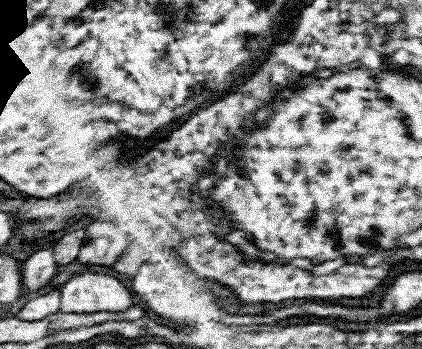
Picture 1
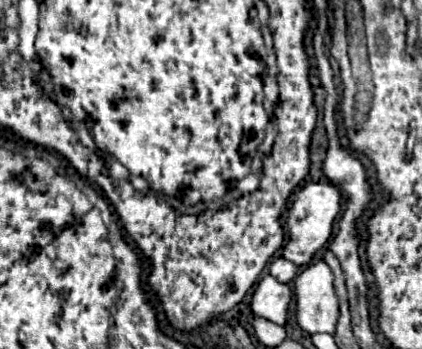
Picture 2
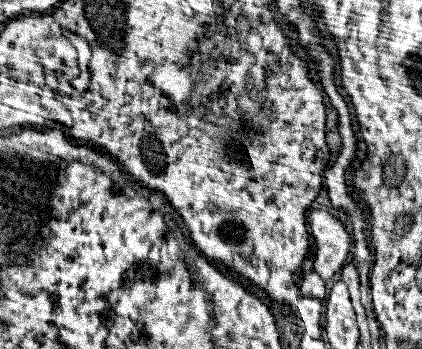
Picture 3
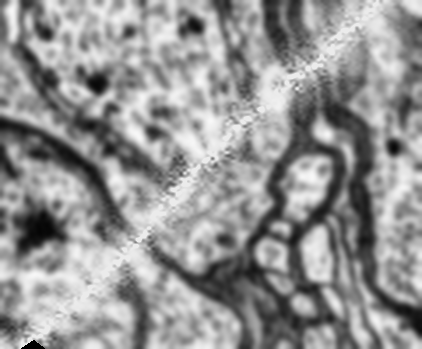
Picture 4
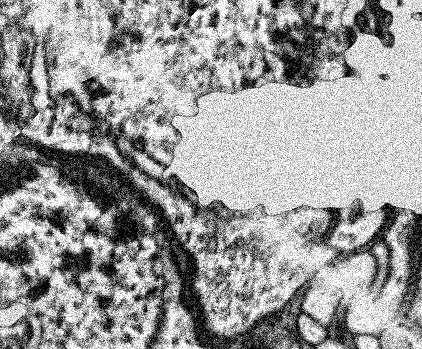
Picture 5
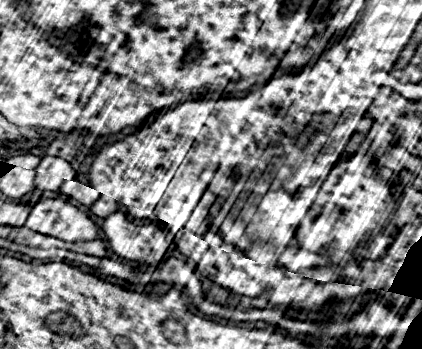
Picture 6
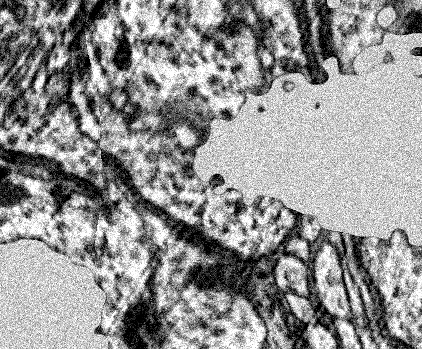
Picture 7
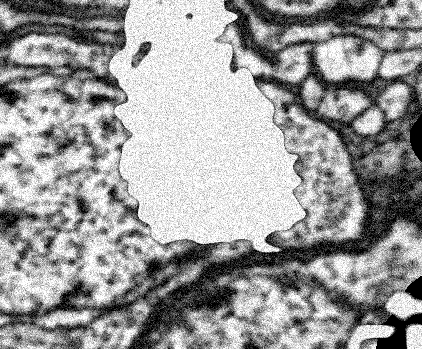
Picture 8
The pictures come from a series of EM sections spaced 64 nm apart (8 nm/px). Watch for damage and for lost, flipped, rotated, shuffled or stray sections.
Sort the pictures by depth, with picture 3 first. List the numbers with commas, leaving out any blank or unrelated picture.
3, 6, 7, 1, 4, 2, 5, 8

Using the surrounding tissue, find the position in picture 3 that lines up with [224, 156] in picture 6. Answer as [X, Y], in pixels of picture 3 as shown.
[220, 186]

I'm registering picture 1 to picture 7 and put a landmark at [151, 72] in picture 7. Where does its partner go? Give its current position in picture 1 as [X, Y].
[311, 145]

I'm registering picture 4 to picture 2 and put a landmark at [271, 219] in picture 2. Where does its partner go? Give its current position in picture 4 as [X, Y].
[267, 188]

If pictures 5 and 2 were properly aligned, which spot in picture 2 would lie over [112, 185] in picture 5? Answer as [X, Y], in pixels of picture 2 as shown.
[63, 180]

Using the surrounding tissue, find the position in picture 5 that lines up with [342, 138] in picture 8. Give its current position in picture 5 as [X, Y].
[293, 306]

